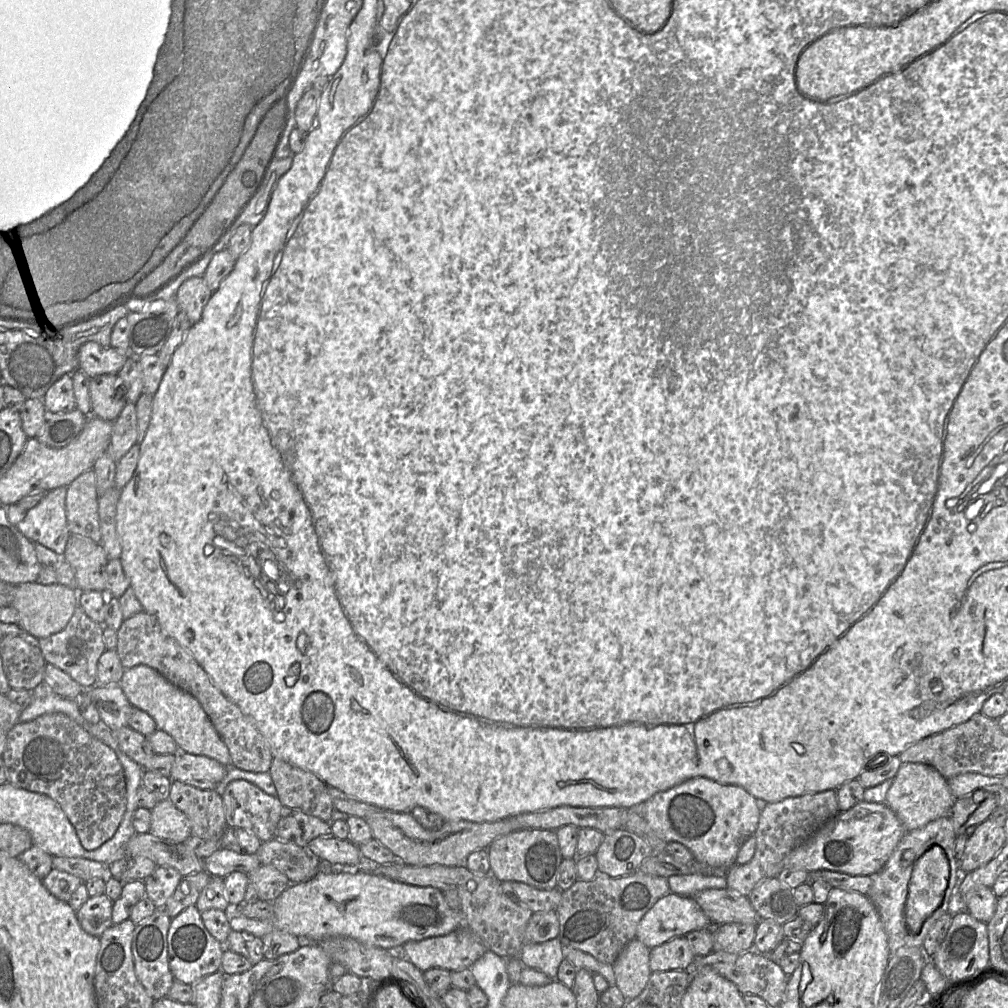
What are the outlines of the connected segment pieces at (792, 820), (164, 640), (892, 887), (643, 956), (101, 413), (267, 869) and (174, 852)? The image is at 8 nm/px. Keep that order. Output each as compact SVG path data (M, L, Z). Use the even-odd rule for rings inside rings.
M832 789L767 803L761 810L758 826L754 833L756 837L754 856L746 864L734 864L727 870L725 876L727 888L748 896L763 880L777 877L784 869L784 858L838 813L837 792Z
M141 611L124 619L117 630L117 635L116 651L125 669L140 664L150 666L169 682L189 692L200 702L228 747L233 767L255 773L269 772L274 757L254 722L213 684L203 667L165 632L154 615Z
M944 816L933 820L919 829L906 832L882 869L870 876L872 877L872 885L867 897L874 904L883 923L888 938L890 957L901 947L922 947L927 934L943 914L956 914L960 911L966 911L963 901L958 893L956 893L958 890L958 883L960 883L962 876L962 872L959 868L959 861L956 860L954 854L956 838L957 835L950 816ZM934 845L938 845L944 850L949 861L950 875L948 886L941 905L924 922L920 932L916 935L912 935L908 931L905 921L905 905L909 892L909 882L915 862Z
M633 938L613 963L615 986L627 1001L639 996L649 980L652 973L649 966L650 950L641 941Z
M100 374L90 378L91 415L114 422L127 403L127 389L118 374Z
M261 865L246 874L249 882L255 885L259 899L263 901L273 902L291 884L288 877L272 865Z
M136 833L127 843L128 857L143 856L157 866L169 866L183 877L204 871L203 860L184 843L173 843L151 833Z

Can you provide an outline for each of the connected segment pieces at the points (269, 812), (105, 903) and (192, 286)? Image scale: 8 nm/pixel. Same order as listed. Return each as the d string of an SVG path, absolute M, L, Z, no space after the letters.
M246 780L230 782L222 794L226 824L228 827L243 828L259 838L261 842L275 838L283 805L277 796L266 794L259 787Z
M105 894L89 897L76 911L82 929L99 938L107 928L113 925L112 906L113 901Z
M192 277L186 280L176 296L179 312L184 312L192 324L197 323L212 294L213 291L208 287L204 277Z

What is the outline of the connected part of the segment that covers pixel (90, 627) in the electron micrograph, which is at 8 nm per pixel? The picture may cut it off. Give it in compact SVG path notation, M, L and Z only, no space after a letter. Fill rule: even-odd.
M78 604L64 629L39 639L39 645L46 663L50 663L68 673L84 689L97 685L98 661L106 650L103 629L104 625L93 621Z

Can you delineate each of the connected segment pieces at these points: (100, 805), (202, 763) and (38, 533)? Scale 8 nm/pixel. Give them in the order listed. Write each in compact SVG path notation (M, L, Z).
M64 713L43 714L28 722L18 722L7 732L2 758L7 781L16 787L48 795L63 809L74 826L81 845L94 850L113 837L126 811L126 783L116 753Z
M181 751L175 756L170 779L202 790L215 790L228 770L228 767L207 756Z
M67 487L45 493L42 500L29 509L16 528L33 543L39 543L63 556L71 535L66 517Z

